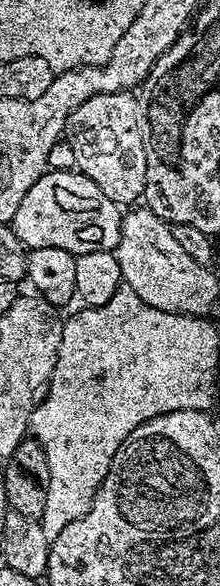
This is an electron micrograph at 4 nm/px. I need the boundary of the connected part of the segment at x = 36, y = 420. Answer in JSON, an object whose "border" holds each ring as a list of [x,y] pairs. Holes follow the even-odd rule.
{"border":[[[128,286],[118,287],[108,299],[97,305],[99,305],[98,308],[85,308],[82,312],[75,313],[66,324],[62,323],[60,325],[61,338],[57,341],[57,357],[53,362],[53,373],[49,379],[49,386],[45,389],[44,396],[38,400],[32,412],[29,414],[28,431],[31,434],[33,431],[33,436],[37,439],[37,444],[41,447],[42,454],[45,455],[43,487],[45,489],[45,511],[49,514],[52,514],[52,512],[65,512],[72,504],[79,503],[81,495],[85,491],[87,491],[86,493],[90,491],[90,488],[98,479],[99,473],[108,465],[111,457],[121,449],[123,441],[144,420],[161,416],[164,412],[192,408],[195,404],[193,395],[197,392],[197,363],[201,360],[201,328],[197,325],[200,323],[194,317],[175,312],[164,312],[147,302],[143,302],[139,294],[135,294]],[[77,364],[85,364],[85,372],[81,372],[81,368],[77,368]],[[97,364],[101,364],[101,368],[105,368],[105,376],[109,376],[109,408],[105,408],[105,404],[101,404],[101,408],[97,408],[97,404],[57,404],[57,396],[65,396],[65,400],[69,400],[69,396],[93,396],[93,400],[97,400],[97,392],[69,392],[69,384],[77,384],[77,380],[81,380],[81,376],[85,376],[85,380],[89,380],[89,376],[97,376]]]}

